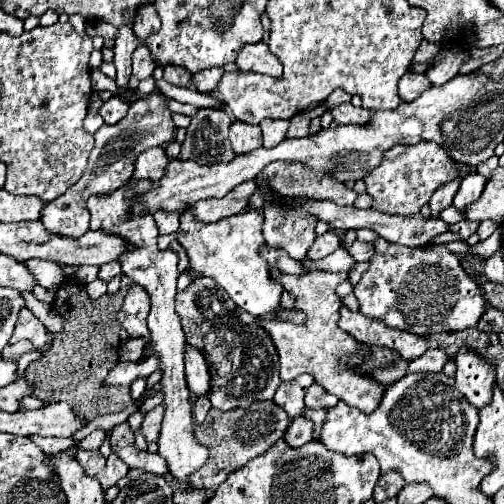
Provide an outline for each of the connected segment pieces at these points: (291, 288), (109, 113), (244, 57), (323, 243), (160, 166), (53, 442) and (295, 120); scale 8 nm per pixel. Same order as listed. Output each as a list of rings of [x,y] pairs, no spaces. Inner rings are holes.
[[[273,268],[271,278],[295,298],[295,310],[305,312],[307,320],[303,324],[289,324],[285,320],[271,318],[259,320],[259,324],[271,336],[277,348],[281,360],[281,380],[289,382],[299,374],[307,372],[315,378],[317,384],[321,384],[327,392],[335,394],[339,400],[363,412],[373,412],[373,406],[379,404],[385,390],[381,388],[381,384],[371,384],[371,380],[357,376],[357,372],[353,370],[347,370],[347,360],[359,350],[359,344],[355,342],[355,338],[351,338],[339,328],[341,298],[335,294],[335,286],[343,282],[339,278],[341,274],[343,272],[309,272],[305,276],[287,276]]]
[[[111,96],[103,106],[99,108],[99,114],[103,116],[105,124],[117,124],[125,114],[127,114],[127,104],[119,96]]]
[[[265,42],[257,44],[245,44],[235,60],[237,68],[243,72],[259,72],[267,76],[281,76],[281,62],[277,56],[269,52],[269,46]]]
[[[329,230],[329,232],[325,232],[323,236],[317,236],[317,238],[315,238],[315,242],[313,242],[313,246],[309,248],[307,256],[311,256],[313,260],[321,260],[323,256],[329,256],[331,252],[335,252],[339,246],[341,246],[339,236]]]
[[[149,148],[149,152],[143,152],[137,162],[135,162],[135,172],[133,178],[141,180],[161,180],[165,164],[169,164],[169,158],[163,148]]]
[[[38,435],[29,436],[29,438],[35,442],[45,454],[57,454],[70,447],[76,447],[79,441],[74,441],[72,438],[57,438],[57,437],[42,437]]]
[[[294,116],[290,120],[290,127],[288,129],[287,138],[302,138],[307,135],[303,135],[306,127],[308,128],[311,120],[306,116]]]

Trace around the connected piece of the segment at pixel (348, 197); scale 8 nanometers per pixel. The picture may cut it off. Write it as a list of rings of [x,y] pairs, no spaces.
[[[271,162],[263,172],[273,180],[273,188],[281,196],[311,196],[321,200],[333,200],[335,204],[353,206],[357,192],[335,180],[327,172],[313,172],[301,162]]]

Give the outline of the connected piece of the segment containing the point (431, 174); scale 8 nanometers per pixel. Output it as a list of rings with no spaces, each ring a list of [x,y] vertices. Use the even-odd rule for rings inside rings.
[[[415,144],[415,146],[393,146],[381,158],[381,164],[371,170],[363,182],[367,186],[367,194],[373,196],[373,206],[381,212],[389,214],[417,214],[423,204],[429,202],[433,192],[453,180],[455,176],[455,162],[449,158],[447,152],[441,152],[437,144]]]

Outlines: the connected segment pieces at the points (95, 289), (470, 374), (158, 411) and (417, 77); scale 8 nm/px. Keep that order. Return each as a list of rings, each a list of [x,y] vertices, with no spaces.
[[[98,278],[86,285],[87,293],[92,300],[96,300],[107,292],[107,283]]]
[[[461,348],[455,354],[455,364],[457,390],[461,390],[465,398],[469,398],[469,402],[473,402],[477,408],[481,408],[481,404],[487,404],[495,384],[493,364],[469,348]]]
[[[163,404],[145,414],[145,420],[141,424],[141,430],[143,430],[147,442],[157,442],[159,428],[161,428],[161,422],[163,422],[163,414],[165,414],[165,406]]]
[[[407,72],[399,80],[399,96],[401,96],[403,102],[413,102],[427,88],[431,88],[431,82],[429,82],[429,78],[425,74]]]

